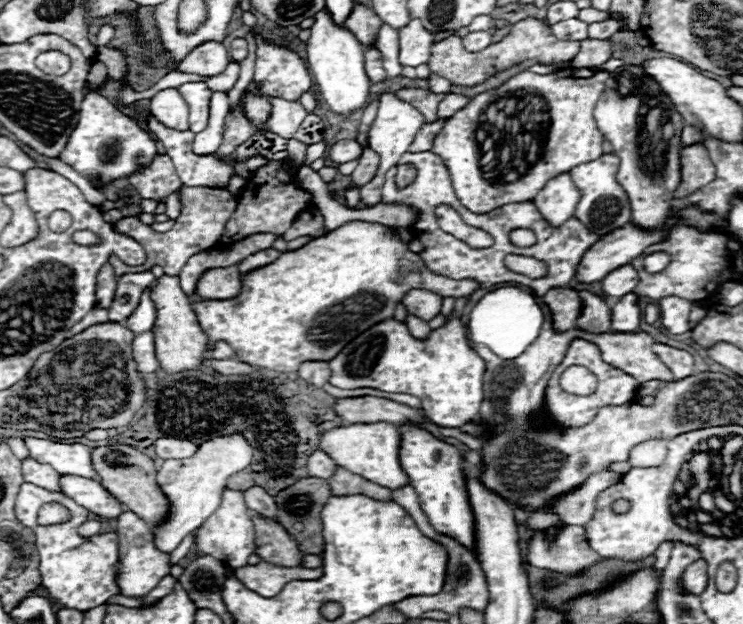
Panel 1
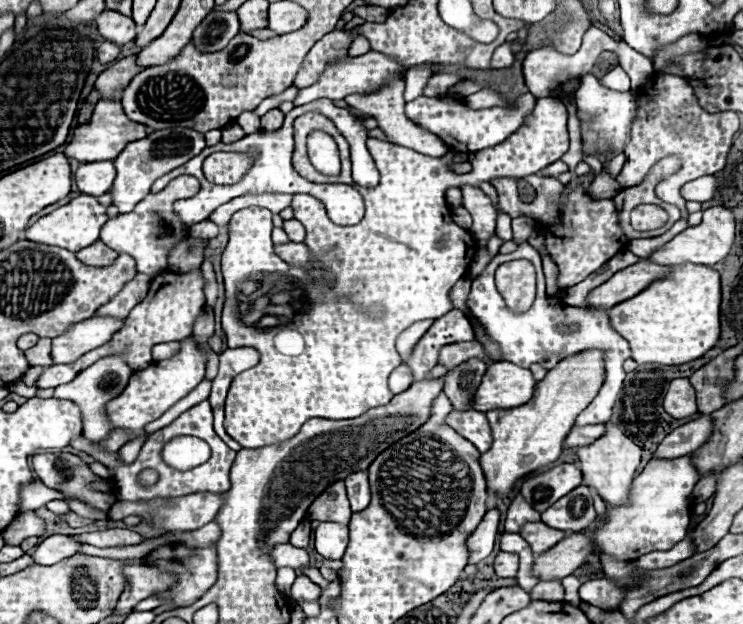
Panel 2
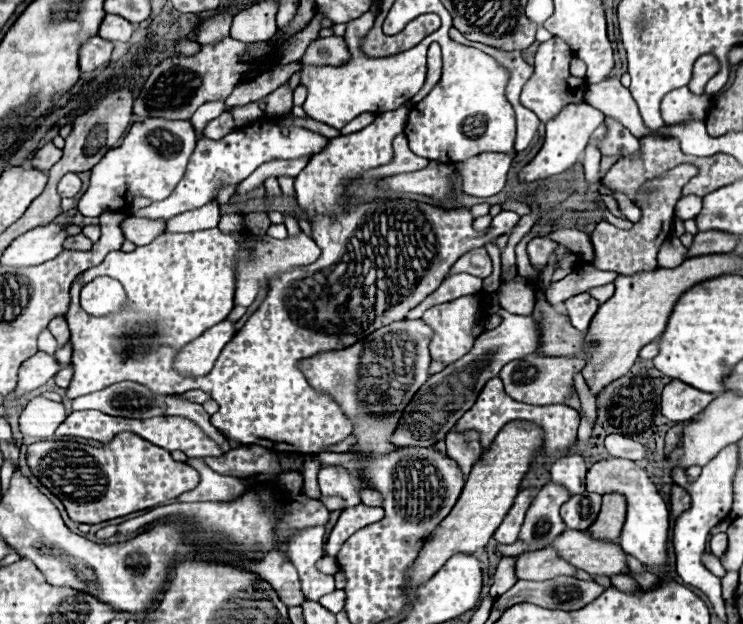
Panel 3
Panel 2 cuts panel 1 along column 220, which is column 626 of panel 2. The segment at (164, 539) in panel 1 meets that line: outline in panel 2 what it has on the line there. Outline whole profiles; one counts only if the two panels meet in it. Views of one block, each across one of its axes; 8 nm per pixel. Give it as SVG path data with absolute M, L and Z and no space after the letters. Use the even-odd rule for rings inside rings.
M606 422L606 432L602 438L594 440L590 446L582 446L576 450L580 464L582 464L582 474L584 474L584 484L594 488L604 502L610 506L622 506L628 500L628 488L632 484L634 472L640 464L640 446L636 446L626 434L620 432L618 426L612 422Z

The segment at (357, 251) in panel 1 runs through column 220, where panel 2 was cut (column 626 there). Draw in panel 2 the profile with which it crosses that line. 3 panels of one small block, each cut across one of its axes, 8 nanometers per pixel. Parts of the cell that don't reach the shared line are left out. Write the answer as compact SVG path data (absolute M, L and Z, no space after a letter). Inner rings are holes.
M682 264L670 278L658 278L646 290L608 310L610 326L630 342L638 364L686 364L708 352L720 338L720 274L708 266Z

